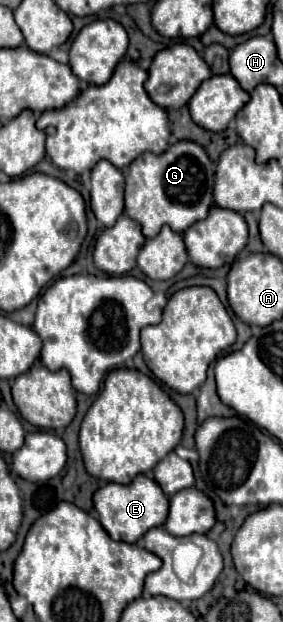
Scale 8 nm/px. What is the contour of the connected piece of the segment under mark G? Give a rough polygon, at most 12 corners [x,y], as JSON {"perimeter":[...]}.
{"perimeter":[[193,140],[129,166],[125,212],[153,238],[203,220],[215,166]]}

